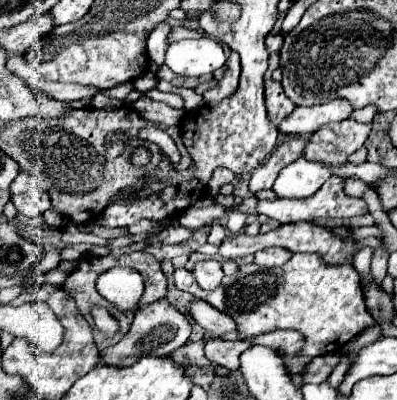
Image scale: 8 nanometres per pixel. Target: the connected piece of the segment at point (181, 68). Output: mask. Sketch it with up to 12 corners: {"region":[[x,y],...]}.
{"region":[[210,36],[178,40],[166,66],[178,76],[204,76],[224,66]]}

